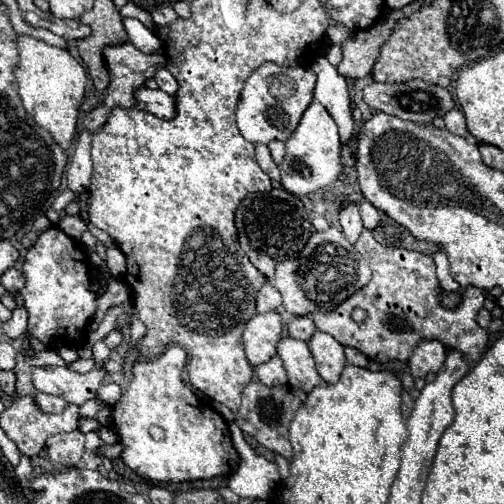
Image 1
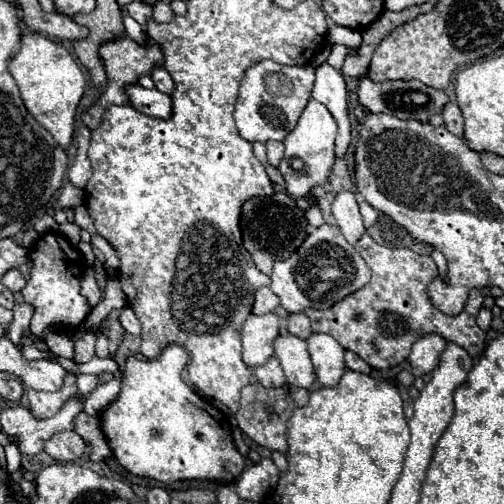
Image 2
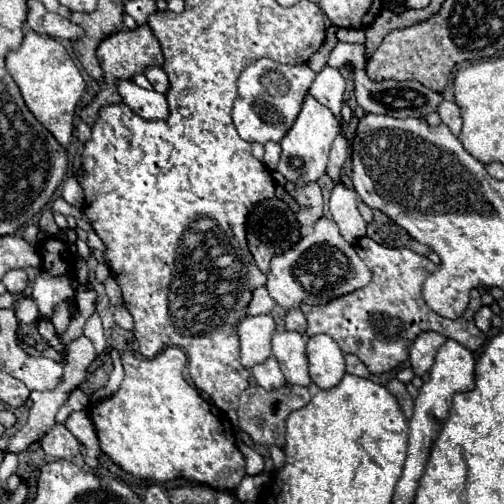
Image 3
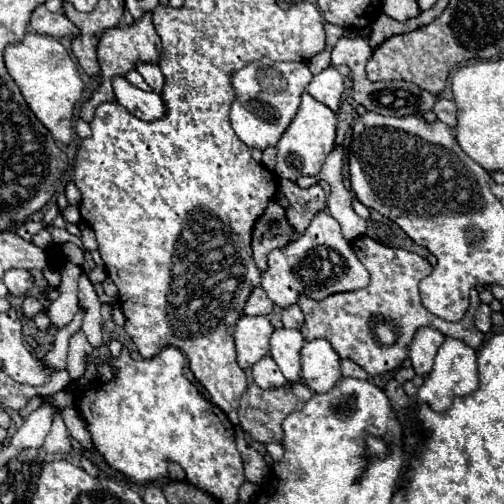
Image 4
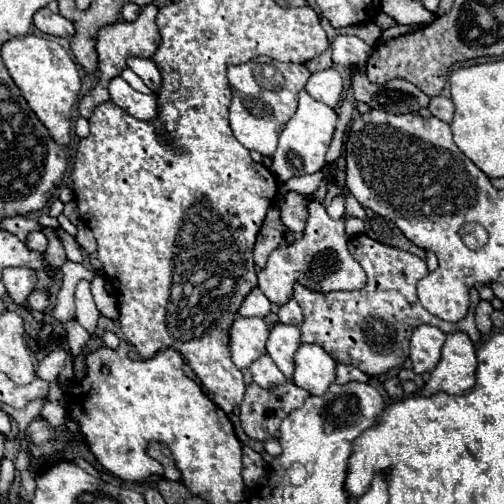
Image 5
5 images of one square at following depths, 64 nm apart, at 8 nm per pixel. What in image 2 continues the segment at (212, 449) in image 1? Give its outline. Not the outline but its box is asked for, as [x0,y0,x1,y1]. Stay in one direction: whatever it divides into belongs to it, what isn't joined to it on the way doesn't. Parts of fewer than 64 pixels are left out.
[100,344,246,484]

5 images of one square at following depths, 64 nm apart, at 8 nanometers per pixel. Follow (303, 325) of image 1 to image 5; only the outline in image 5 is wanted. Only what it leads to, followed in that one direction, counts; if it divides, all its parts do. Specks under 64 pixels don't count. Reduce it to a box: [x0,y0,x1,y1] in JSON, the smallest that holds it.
[278,298,302,326]

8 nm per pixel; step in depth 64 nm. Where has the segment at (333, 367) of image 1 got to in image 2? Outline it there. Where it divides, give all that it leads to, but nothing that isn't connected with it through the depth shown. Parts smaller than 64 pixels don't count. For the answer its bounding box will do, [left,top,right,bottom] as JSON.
[306,334,346,386]

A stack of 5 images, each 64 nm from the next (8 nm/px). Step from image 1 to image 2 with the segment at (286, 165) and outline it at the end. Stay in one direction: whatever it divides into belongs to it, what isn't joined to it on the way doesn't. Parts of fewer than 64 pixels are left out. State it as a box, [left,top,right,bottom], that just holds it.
[278,98,338,196]

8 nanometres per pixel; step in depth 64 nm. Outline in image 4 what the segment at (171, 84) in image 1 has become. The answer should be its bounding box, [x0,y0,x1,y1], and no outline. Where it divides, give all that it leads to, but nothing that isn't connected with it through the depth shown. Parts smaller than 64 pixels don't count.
[136,62,164,92]

